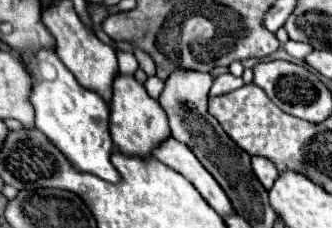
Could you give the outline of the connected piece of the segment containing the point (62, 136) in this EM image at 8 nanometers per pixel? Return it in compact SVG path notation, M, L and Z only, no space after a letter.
M41 49L37 57L29 59L33 77L31 103L35 107L35 127L67 157L67 161L83 173L93 173L109 183L119 183L121 175L111 163L113 139L109 133L109 107L93 91L81 87L67 71L55 51Z

